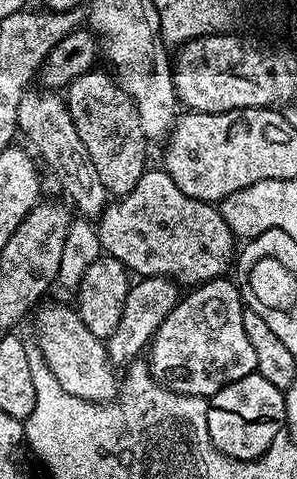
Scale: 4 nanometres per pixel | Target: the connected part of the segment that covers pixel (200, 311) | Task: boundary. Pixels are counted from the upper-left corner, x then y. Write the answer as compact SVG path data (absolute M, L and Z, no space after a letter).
M233 278L209 279L207 283L197 284L193 289L181 296L178 304L164 317L164 321L156 329L148 348L148 366L155 379L164 387L181 395L201 395L209 397L220 389L232 385L232 381L240 381L240 377L248 377L257 372L256 352L248 341L248 333L244 333L244 304L241 290Z

